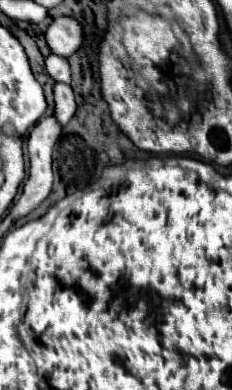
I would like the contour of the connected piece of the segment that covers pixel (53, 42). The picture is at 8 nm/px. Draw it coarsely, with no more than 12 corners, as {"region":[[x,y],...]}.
{"region":[[71,17],[53,19],[45,37],[51,53],[69,57],[83,43]]}

